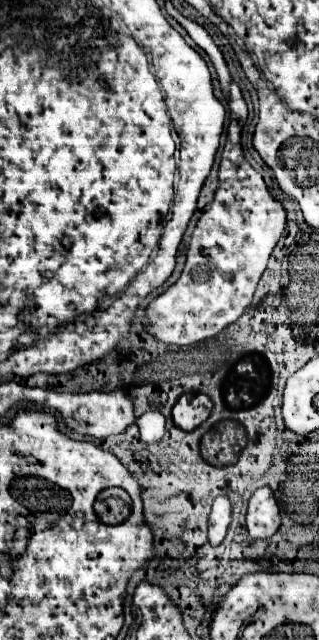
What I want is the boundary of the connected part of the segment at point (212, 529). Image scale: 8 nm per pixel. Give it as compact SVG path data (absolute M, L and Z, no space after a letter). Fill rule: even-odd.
M219 496L213 502L211 514L209 514L209 542L211 546L219 546L227 534L231 522L231 504L227 496Z

